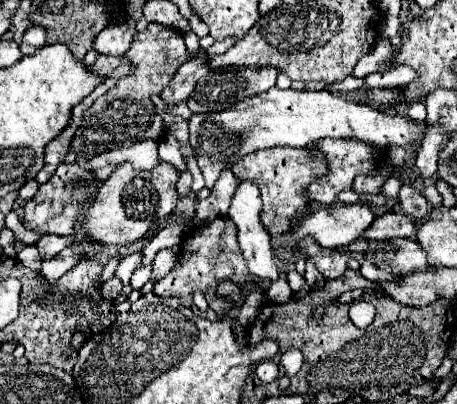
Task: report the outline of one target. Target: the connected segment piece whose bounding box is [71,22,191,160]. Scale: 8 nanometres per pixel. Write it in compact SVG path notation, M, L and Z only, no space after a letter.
M151 22L143 32L135 36L133 48L129 48L125 56L135 64L135 72L123 76L105 96L97 98L95 104L85 110L77 136L71 142L71 150L83 160L105 150L121 148L125 144L137 144L141 140L161 142L167 132L163 118L155 112L151 96L161 94L177 74L179 66L191 58L185 48L183 32L173 26Z

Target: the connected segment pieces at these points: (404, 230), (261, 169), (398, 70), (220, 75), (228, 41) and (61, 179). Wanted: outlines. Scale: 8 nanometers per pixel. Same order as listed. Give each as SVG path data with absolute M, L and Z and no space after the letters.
M387 212L373 220L369 232L363 236L367 240L389 240L389 238L413 238L419 230L419 222L401 212Z
M273 148L273 150L257 150L237 164L233 164L233 174L239 180L253 180L261 190L263 212L261 222L269 230L271 236L281 238L295 222L299 222L305 214L309 214L309 196L307 188L313 180L327 174L327 158L321 156L319 150L297 150L297 148Z
M401 64L391 70L385 70L385 72L369 74L365 78L365 84L369 88L403 88L403 86L411 84L413 80L417 80L417 72L411 66Z
M259 66L215 68L215 70L211 70L211 74L207 78L201 78L197 82L197 88L191 92L187 106L193 114L211 114L211 112L227 110L227 108L239 104L245 98L251 98L255 94L261 94L261 92L267 92L269 88L273 88L277 74L279 74L279 70L273 68L273 66L271 68L269 66L263 66L263 68L259 68Z
M229 36L229 38L225 38L225 40L221 40L221 42L215 42L211 48L207 48L207 52L213 56L213 54L225 54L231 46L235 46L235 42L237 42L239 38L235 36Z
M77 162L73 164L59 164L55 174L47 184L41 184L37 194L25 204L25 216L23 226L41 234L59 234L59 236L71 236L75 232L75 226L79 224L81 212L91 206L95 200L95 194L101 190L103 180L95 178L93 170L81 168Z

